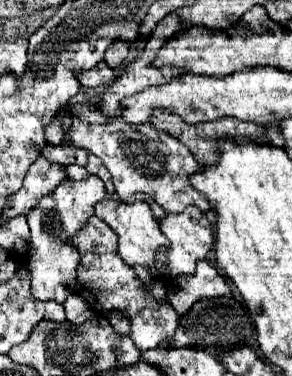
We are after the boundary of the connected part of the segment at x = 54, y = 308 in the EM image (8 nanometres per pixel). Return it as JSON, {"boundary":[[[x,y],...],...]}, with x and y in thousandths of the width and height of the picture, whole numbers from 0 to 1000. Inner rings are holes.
{"boundary":[[[164,801],[164,806],[158,806],[158,832],[151,832],[151,843],[158,843],[158,848],[178,848],[178,854],[205,854],[205,859],[226,854],[219,816],[212,816],[199,801]]]}

